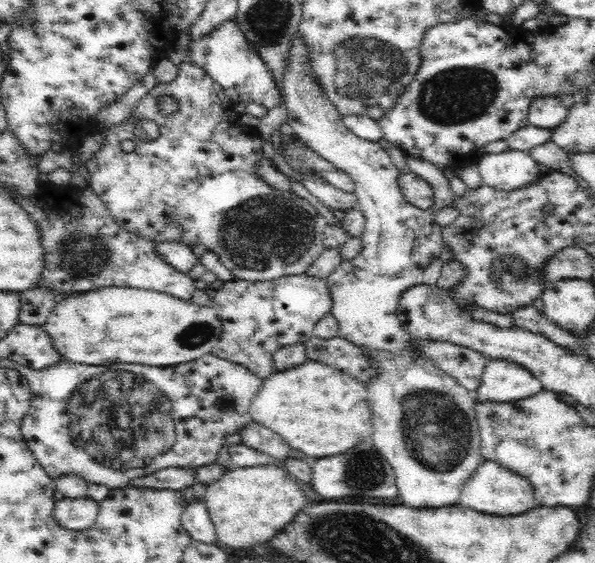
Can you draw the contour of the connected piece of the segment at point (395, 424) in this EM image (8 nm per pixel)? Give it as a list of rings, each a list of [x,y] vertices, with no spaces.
[[[298,30],[291,38],[280,89],[287,108],[286,123],[293,129],[295,136],[319,157],[350,175],[355,183],[353,193],[356,195],[356,206],[366,218],[362,236],[359,238],[362,241],[360,253],[351,260],[344,260],[324,279],[332,299],[330,314],[338,323],[338,337],[361,347],[367,354],[373,354],[374,360],[377,360],[379,376],[377,380],[366,384],[367,400],[371,402],[370,407],[373,410],[375,451],[392,466],[397,487],[396,498],[401,505],[416,509],[457,506],[467,479],[484,461],[480,453],[479,427],[475,420],[476,397],[431,362],[411,351],[414,339],[402,330],[396,314],[401,293],[419,284],[427,265],[435,256],[439,256],[442,226],[436,221],[432,209],[421,210],[406,201],[398,181],[402,175],[401,170],[391,161],[386,150],[376,142],[355,136],[345,127],[341,114],[314,77],[309,50]]]

